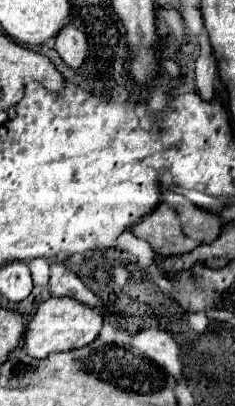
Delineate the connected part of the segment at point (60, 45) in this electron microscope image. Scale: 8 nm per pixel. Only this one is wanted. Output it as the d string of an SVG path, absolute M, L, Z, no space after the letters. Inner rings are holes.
M65 24L61 28L61 32L55 36L55 50L59 52L59 56L65 60L67 66L71 68L79 68L89 50L88 34L86 28L77 28L75 24Z

